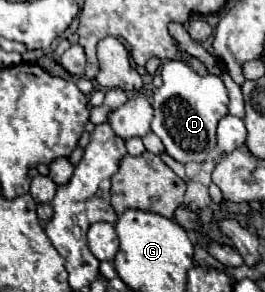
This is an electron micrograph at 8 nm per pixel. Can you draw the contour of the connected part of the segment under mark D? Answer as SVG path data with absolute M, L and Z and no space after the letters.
M165 60L161 66L163 86L153 92L153 108L155 118L151 122L151 132L155 132L173 160L181 164L189 162L205 162L207 156L215 150L217 138L217 122L227 116L227 90L219 76L215 74L197 74L189 64L181 60Z

